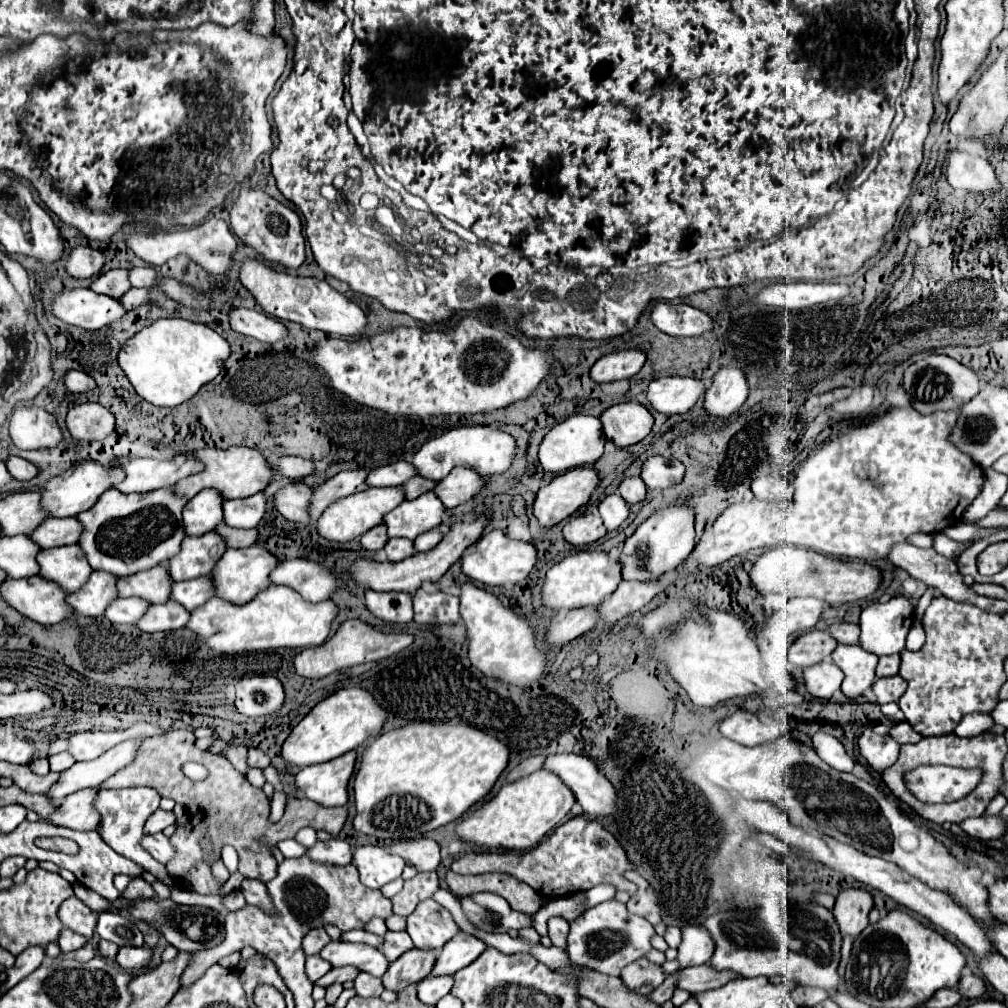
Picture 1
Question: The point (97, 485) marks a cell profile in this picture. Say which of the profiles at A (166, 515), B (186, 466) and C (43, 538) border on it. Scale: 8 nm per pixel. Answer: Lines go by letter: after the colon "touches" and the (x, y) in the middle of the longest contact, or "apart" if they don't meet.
A: touches (95, 502)
B: touches (124, 475)
C: touches (61, 517)

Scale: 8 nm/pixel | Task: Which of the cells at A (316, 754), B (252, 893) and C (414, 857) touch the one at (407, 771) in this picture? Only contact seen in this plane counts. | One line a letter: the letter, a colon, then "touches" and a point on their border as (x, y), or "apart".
A: touches (374, 737)
B: apart
C: touches (406, 839)

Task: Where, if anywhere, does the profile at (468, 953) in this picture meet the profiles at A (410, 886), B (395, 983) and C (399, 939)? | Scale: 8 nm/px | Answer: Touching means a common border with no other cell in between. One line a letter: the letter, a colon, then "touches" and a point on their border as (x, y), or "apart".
A: apart
B: touches (434, 962)
C: apart

